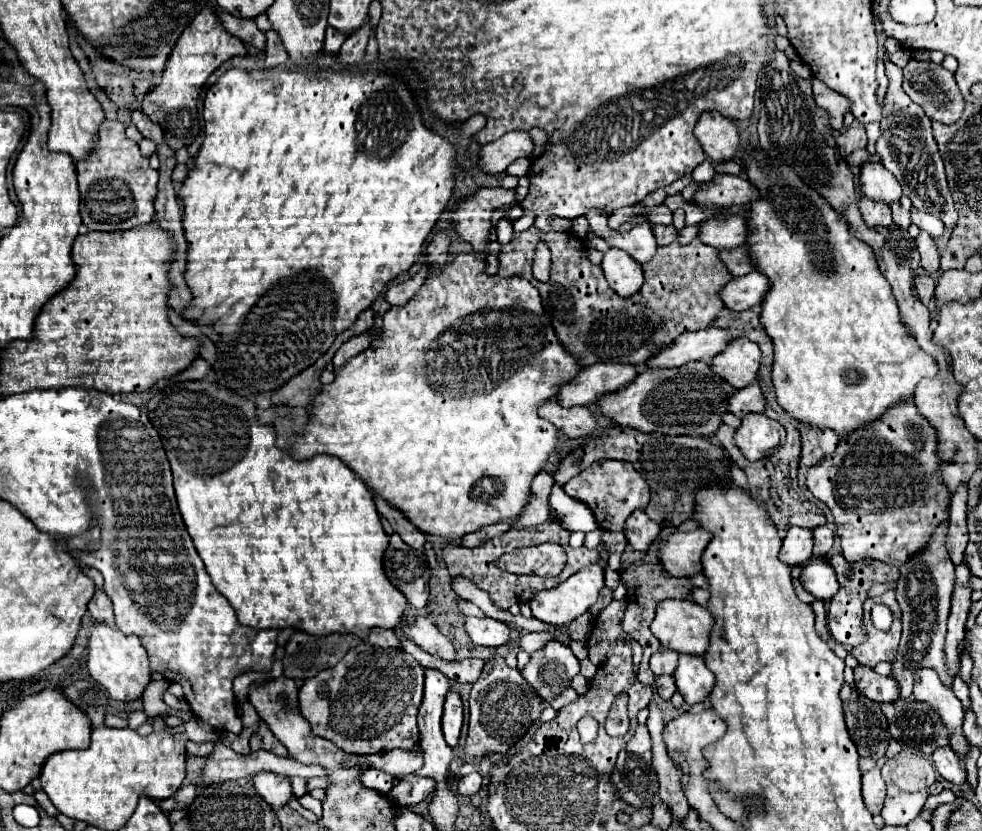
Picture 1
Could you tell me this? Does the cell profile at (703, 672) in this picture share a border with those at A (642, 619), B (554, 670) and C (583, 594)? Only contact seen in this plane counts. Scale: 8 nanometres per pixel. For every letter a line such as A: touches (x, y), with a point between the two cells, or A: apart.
A: apart
B: apart
C: apart

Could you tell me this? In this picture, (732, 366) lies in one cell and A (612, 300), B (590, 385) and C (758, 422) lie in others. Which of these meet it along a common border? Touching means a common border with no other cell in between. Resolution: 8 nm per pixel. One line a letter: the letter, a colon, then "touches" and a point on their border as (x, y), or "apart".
A: apart
B: apart
C: apart

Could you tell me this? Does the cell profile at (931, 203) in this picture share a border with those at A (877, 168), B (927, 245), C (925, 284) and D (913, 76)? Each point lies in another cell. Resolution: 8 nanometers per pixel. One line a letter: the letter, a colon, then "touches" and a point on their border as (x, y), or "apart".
A: touches (892, 175)
B: apart
C: apart
D: touches (911, 99)

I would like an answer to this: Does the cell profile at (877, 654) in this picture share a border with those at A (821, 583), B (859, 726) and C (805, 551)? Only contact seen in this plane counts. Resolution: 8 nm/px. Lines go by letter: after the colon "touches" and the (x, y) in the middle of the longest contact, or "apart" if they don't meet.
A: apart
B: apart
C: apart

